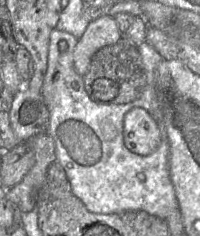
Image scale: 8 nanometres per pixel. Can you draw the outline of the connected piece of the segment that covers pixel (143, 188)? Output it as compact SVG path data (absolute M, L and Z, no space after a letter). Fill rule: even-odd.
M58 29L52 30L49 38L47 70L41 93L50 112L47 133L54 140L56 162L63 167L73 194L82 201L89 211L94 213L115 213L127 210L142 210L165 219L173 211L179 209L179 203L170 178L170 146L163 121L162 106L155 89L156 71L163 57L150 44L145 46L143 52L148 63L148 74L141 96L126 104L103 105L89 98L84 87L83 78L74 69L73 51L77 42L78 39L71 33ZM136 107L148 111L157 123L161 135L161 144L152 154L147 156L131 152L124 144L124 116L129 110Z

